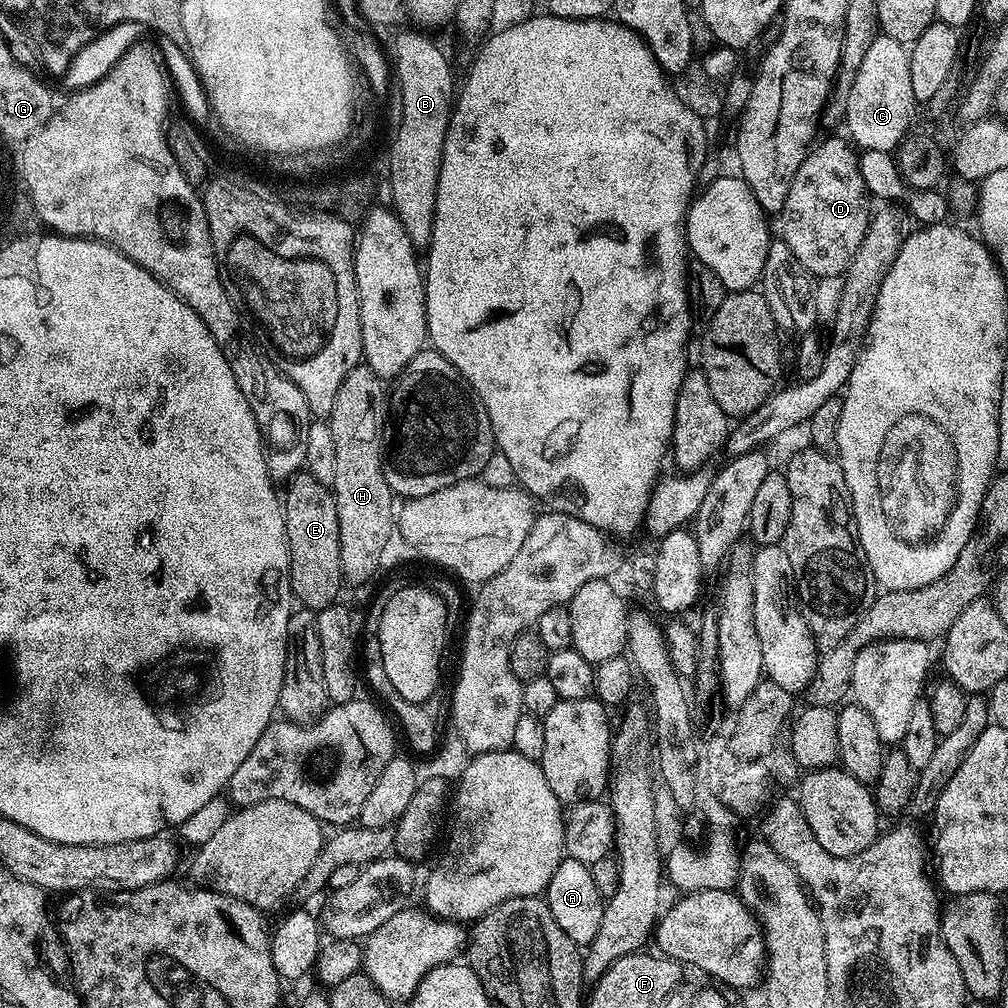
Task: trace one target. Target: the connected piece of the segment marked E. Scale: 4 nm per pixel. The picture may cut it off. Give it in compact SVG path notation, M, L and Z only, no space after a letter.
M306 470L295 473L287 484L288 493L283 493L282 503L293 597L305 608L329 608L341 599L340 584L345 583L339 545L336 494L329 485L318 482L318 478L314 478Z

